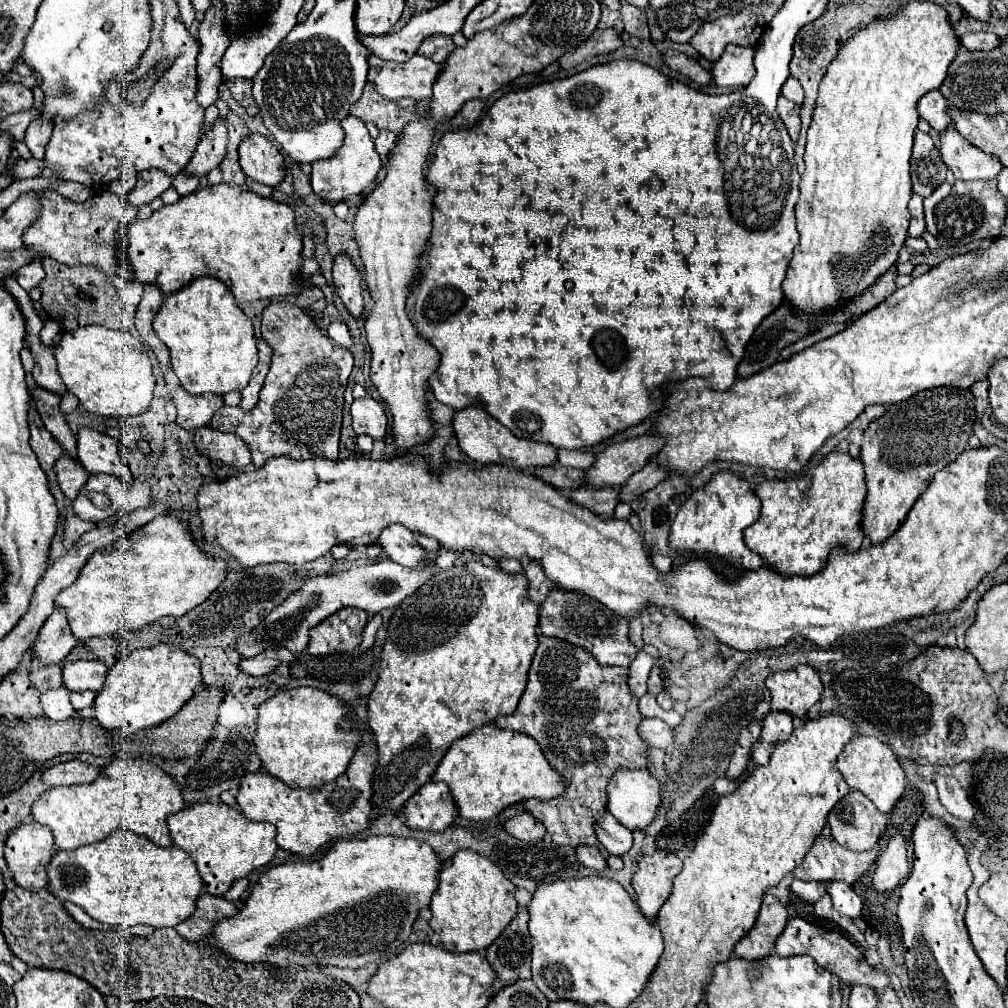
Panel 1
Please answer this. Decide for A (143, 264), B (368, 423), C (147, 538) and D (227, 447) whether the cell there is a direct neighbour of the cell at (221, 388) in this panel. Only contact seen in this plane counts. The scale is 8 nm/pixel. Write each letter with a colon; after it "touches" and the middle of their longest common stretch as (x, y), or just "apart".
A: touches (214, 278)
B: apart
C: apart
D: apart

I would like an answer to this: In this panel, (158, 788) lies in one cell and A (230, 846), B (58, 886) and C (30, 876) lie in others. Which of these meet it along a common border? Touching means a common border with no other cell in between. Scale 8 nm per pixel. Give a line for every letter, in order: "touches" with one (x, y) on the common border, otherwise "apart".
A: touches (167, 824)
B: touches (112, 832)
C: touches (49, 829)

